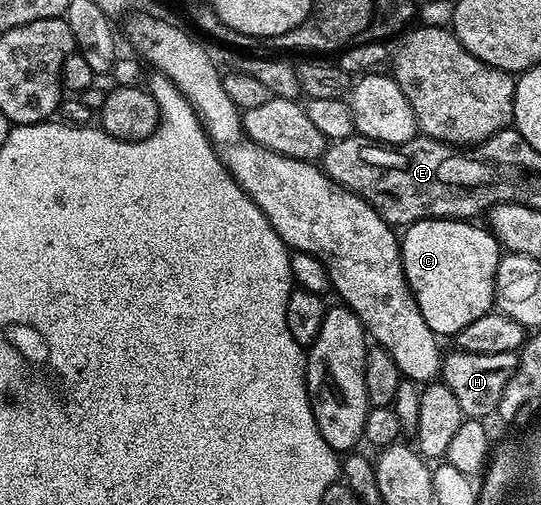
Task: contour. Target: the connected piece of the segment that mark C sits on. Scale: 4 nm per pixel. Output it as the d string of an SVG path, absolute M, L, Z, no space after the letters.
M423 218L412 223L399 239L400 263L412 289L412 299L437 336L455 336L466 324L489 313L496 301L496 273L502 247L491 230L472 220Z

